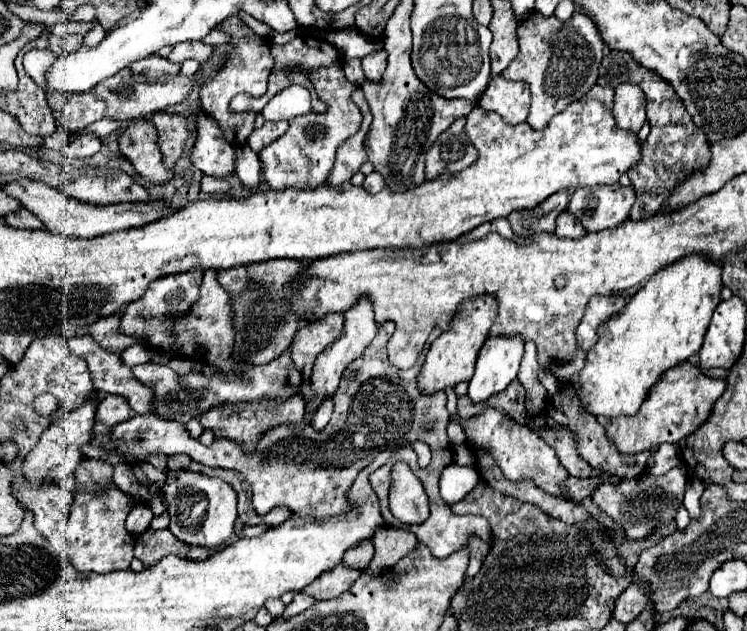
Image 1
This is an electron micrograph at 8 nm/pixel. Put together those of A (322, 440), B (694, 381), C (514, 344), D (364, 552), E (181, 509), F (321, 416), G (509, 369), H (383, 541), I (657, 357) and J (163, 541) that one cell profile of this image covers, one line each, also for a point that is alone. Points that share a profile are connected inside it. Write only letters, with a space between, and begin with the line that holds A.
A
B
C G
D
E
F
H
I
J

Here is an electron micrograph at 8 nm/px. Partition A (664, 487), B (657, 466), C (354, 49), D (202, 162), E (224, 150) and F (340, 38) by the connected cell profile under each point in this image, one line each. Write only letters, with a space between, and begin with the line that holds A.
A
B
C F
D E

